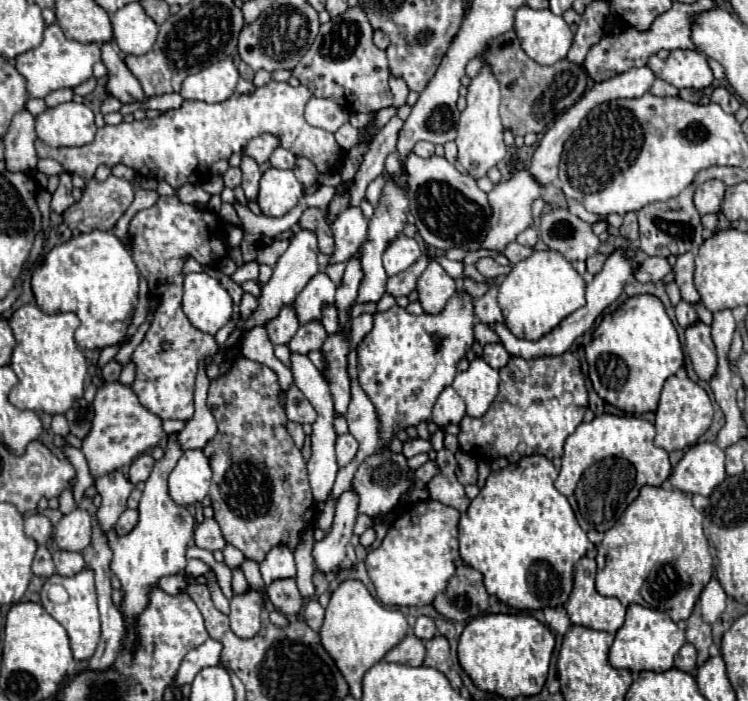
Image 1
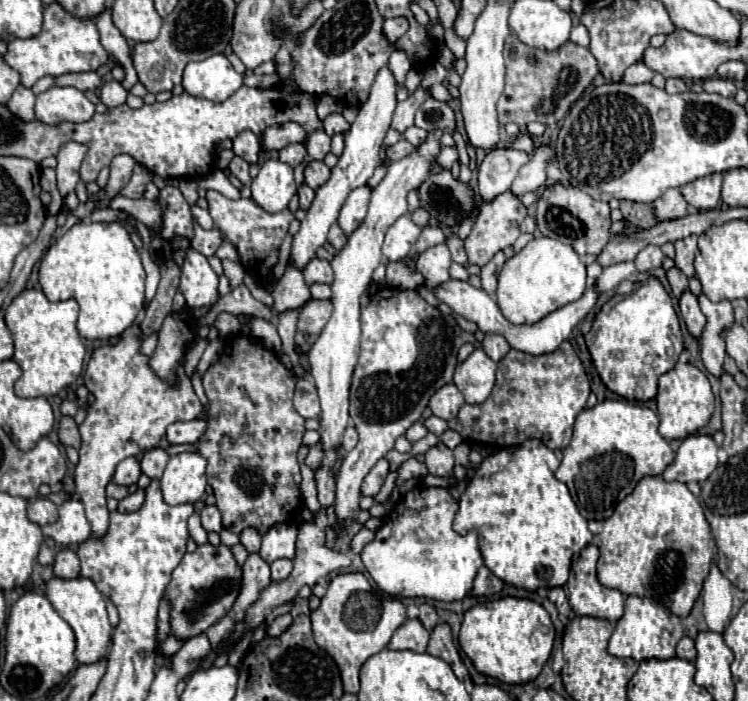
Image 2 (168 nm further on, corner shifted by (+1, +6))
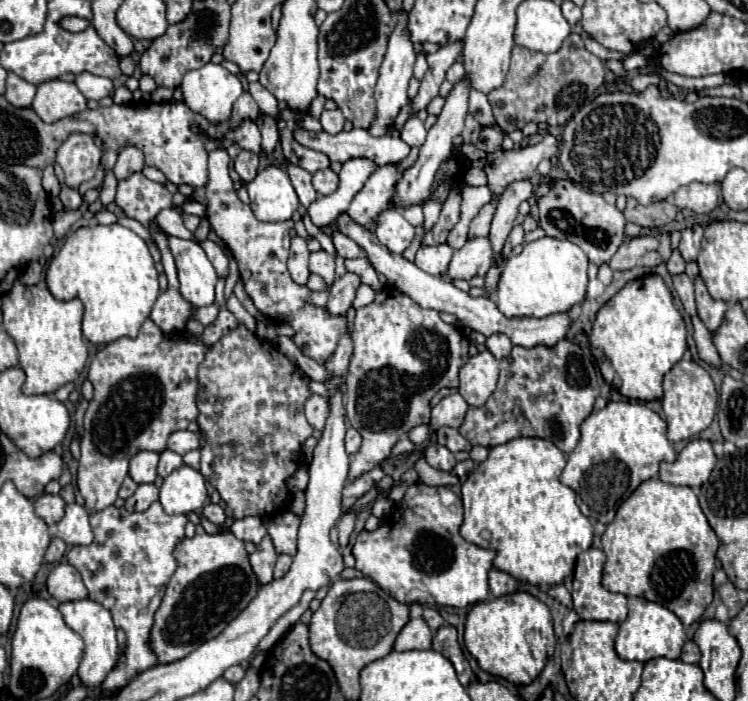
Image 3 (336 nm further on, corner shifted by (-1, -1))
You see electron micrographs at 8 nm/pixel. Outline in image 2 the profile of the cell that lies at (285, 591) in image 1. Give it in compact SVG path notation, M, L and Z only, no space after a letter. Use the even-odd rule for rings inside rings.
M282 559L282 561L274 561L270 567L272 567L272 581L282 583L282 581L286 581L290 577L294 565L292 565L290 559Z

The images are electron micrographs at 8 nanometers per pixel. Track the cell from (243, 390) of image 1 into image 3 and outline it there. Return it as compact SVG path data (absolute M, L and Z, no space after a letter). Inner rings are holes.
M244 324L222 336L206 352L204 362L198 368L198 428L204 436L204 446L200 448L200 472L202 476L220 492L226 502L226 514L240 520L246 516L260 516L264 520L286 510L290 492L286 488L286 478L298 470L302 460L302 444L312 436L312 426L308 424L302 408L312 396L308 388L310 378L298 368L298 364L282 354L272 342L258 338Z

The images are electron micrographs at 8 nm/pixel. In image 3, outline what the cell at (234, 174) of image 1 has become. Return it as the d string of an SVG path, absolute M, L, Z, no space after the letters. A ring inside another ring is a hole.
M242 150L242 152L234 158L234 168L236 168L236 172L242 176L244 182L254 180L254 176L256 176L256 172L258 172L258 166L260 166L260 156L254 154L254 152L248 152L248 150Z

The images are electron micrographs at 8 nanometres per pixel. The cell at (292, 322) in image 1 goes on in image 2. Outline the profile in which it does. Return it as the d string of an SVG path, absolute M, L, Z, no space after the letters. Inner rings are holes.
M290 263L286 267L284 277L278 281L276 289L272 291L274 297L274 313L286 313L292 309L300 309L310 301L310 289L304 283L302 271L294 269Z

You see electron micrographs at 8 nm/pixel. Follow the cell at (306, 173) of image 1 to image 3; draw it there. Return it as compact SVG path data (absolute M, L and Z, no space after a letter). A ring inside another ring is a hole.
M330 168L320 170L320 172L316 172L316 174L312 176L312 184L314 184L316 192L318 192L318 194L322 194L322 196L332 194L332 192L338 188L338 182L340 182L338 174L336 174L336 172L332 172Z

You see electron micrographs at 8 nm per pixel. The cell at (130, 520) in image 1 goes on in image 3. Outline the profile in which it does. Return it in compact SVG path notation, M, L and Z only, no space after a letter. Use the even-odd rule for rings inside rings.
M138 484L136 492L130 498L126 498L126 510L144 512L156 500L158 500L158 488L154 484Z

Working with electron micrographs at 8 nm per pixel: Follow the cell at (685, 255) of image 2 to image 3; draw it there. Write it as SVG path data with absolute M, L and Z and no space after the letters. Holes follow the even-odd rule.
M696 224L692 228L682 230L682 240L680 240L680 254L684 256L686 262L696 260L698 250L700 250L700 240L702 240L702 226Z

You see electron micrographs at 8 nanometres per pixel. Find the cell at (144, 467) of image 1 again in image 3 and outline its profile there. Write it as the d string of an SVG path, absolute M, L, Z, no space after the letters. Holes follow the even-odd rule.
M164 450L164 452L160 454L158 474L160 474L162 478L166 478L172 470L176 470L176 468L180 468L180 466L184 466L182 456L180 456L180 454L176 454L176 452L172 452L172 450Z

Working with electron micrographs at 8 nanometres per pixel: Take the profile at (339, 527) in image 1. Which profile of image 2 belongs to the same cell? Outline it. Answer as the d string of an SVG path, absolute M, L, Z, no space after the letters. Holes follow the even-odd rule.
M380 289L372 295L372 301L362 309L362 343L360 359L354 369L352 387L350 387L350 417L360 435L358 445L346 453L340 475L336 479L336 533L340 535L344 525L354 519L360 503L360 485L372 465L382 459L392 447L394 441L406 433L406 429L422 417L430 397L442 387L452 383L452 373L456 369L456 355L464 343L474 341L472 333L466 333L452 315L430 317L430 305L418 297L416 291L398 291L398 289Z

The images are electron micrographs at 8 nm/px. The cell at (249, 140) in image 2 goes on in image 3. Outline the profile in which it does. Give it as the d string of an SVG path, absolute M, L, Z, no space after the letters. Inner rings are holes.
M242 120L234 130L234 142L250 152L260 152L260 130L254 120Z

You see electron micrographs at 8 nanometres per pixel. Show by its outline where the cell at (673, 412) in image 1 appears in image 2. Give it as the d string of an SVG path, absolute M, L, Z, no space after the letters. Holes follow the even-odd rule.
M676 363L674 369L670 369L660 377L656 403L658 403L658 417L660 417L658 431L666 441L686 439L694 435L710 421L714 413L714 393L710 389L710 383L706 375L690 363Z

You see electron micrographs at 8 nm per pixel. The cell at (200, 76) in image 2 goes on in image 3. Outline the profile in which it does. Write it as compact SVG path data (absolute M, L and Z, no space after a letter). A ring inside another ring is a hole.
M204 64L202 68L198 70L192 70L192 72L186 72L184 74L184 80L180 84L180 90L182 90L182 96L184 96L184 104L192 110L192 112L198 112L202 114L210 124L222 124L226 120L230 120L232 116L232 104L238 100L238 96L244 92L242 88L242 82L236 74L228 72L224 66L220 64Z

